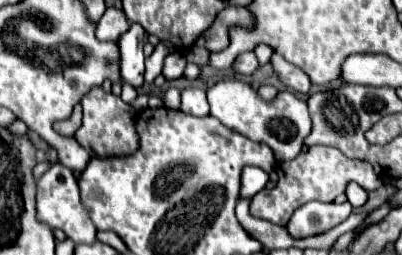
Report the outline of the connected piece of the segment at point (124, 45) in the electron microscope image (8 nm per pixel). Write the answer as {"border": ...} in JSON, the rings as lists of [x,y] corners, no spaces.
{"border":[[[131,24],[127,34],[119,40],[119,50],[121,50],[121,82],[131,84],[133,88],[139,88],[144,82],[145,55],[144,41],[146,32],[143,26]]]}

